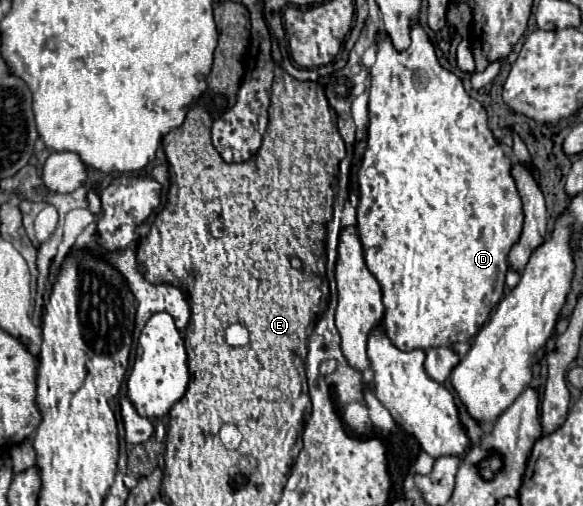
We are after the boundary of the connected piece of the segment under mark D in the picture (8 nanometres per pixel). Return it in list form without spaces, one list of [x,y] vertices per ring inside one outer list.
[[[412,23],[412,45],[404,53],[396,53],[392,43],[388,39],[382,41],[376,63],[372,65],[372,89],[370,89],[370,119],[368,119],[368,147],[362,157],[362,167],[358,171],[358,189],[360,189],[360,203],[358,203],[358,235],[364,249],[364,259],[370,269],[370,273],[378,279],[382,287],[382,303],[384,303],[384,329],[390,337],[392,345],[402,351],[414,351],[414,349],[432,349],[432,347],[452,347],[458,341],[470,341],[478,329],[488,319],[490,311],[496,307],[496,303],[504,295],[504,275],[508,271],[508,251],[518,241],[522,231],[522,201],[516,191],[514,179],[510,175],[512,161],[504,155],[504,151],[498,147],[492,131],[488,129],[488,117],[484,107],[472,99],[464,87],[462,81],[440,67],[434,45],[430,43],[426,31]]]

